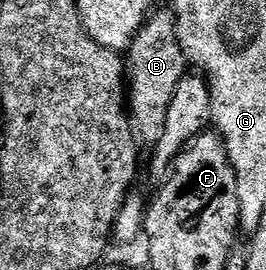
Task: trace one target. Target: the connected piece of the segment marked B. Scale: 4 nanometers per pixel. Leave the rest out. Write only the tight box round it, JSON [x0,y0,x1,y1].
[127,21,187,133]

